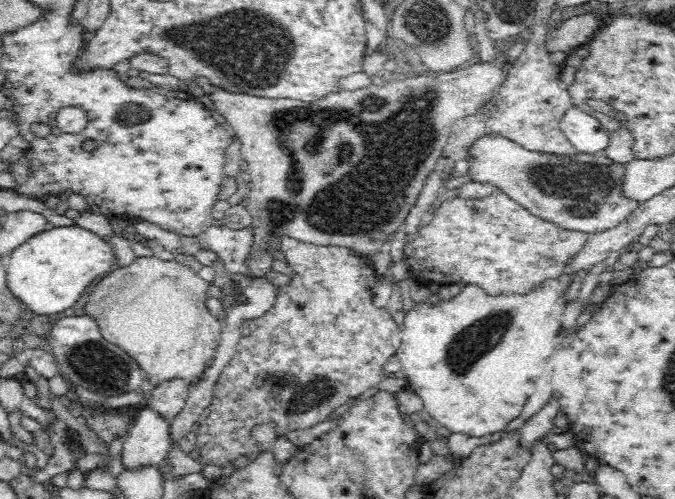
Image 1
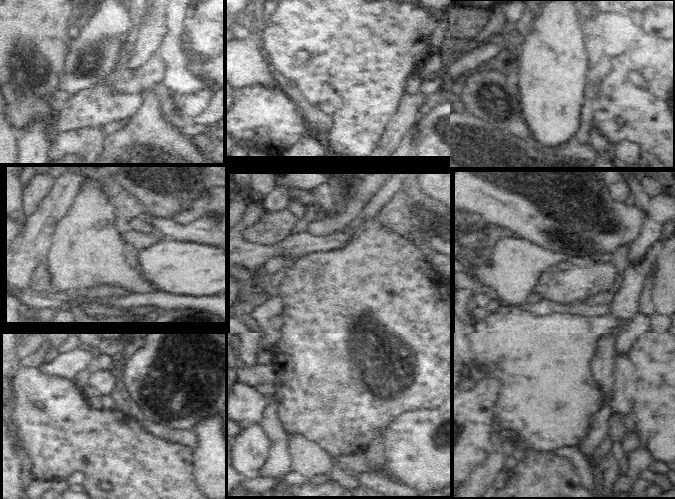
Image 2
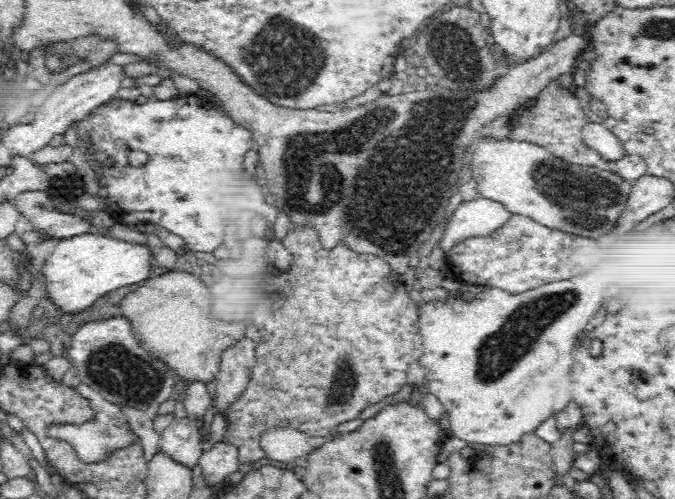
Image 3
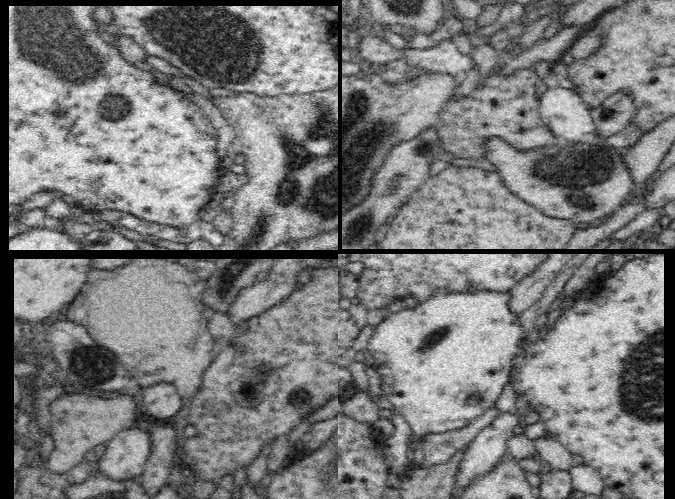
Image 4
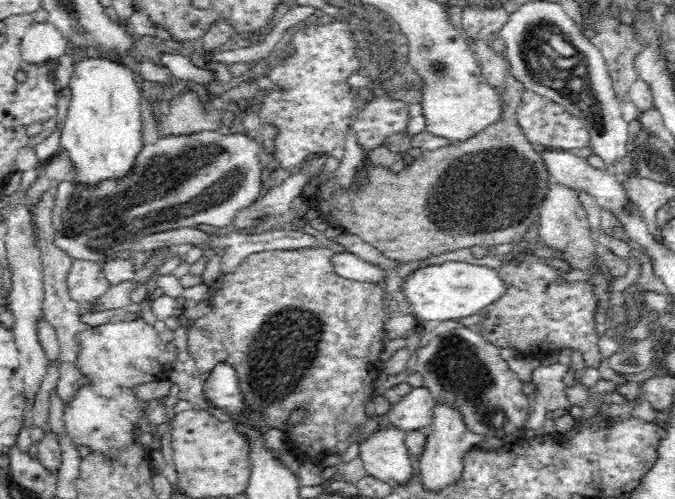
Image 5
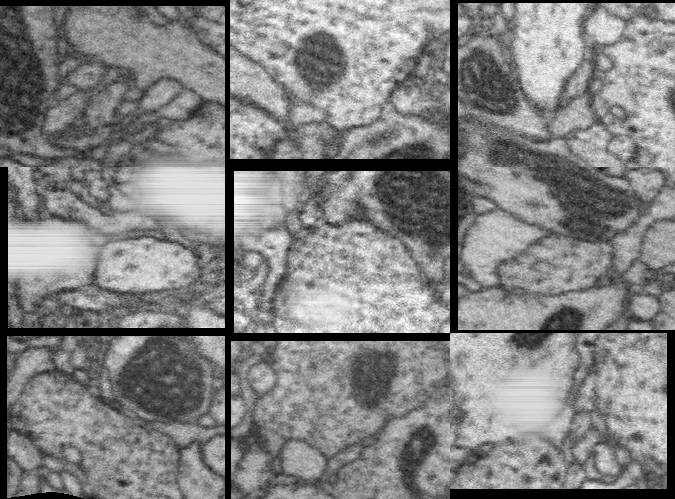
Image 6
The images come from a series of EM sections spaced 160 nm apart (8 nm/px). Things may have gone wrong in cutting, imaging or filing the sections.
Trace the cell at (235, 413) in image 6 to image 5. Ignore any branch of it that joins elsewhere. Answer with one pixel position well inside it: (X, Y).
(416, 412)

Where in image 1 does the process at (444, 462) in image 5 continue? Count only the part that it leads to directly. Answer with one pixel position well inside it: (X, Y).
(141, 488)

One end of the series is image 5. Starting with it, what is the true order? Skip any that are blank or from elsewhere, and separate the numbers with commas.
5, 2, 6, 3, 1, 4

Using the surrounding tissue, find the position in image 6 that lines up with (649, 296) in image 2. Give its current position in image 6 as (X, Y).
(652, 287)

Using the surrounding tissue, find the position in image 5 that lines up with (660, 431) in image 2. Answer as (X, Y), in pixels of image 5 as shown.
(18, 434)

